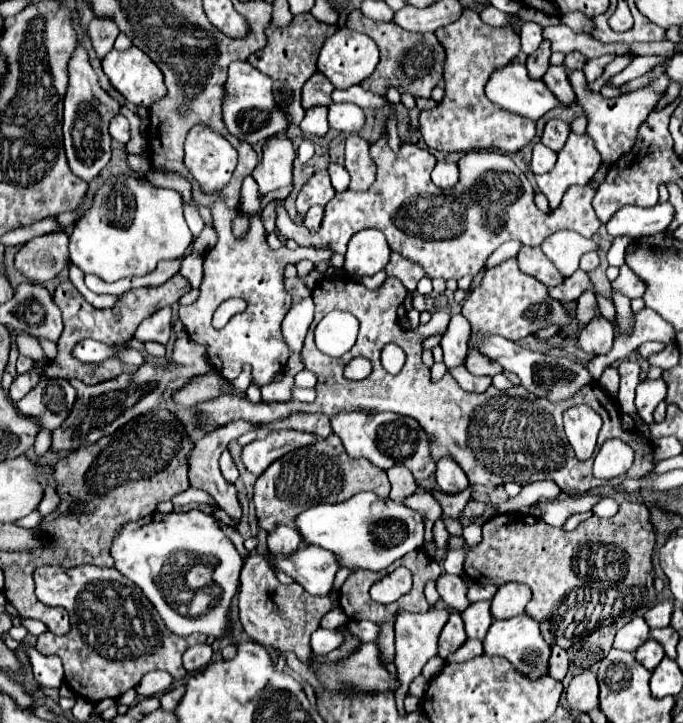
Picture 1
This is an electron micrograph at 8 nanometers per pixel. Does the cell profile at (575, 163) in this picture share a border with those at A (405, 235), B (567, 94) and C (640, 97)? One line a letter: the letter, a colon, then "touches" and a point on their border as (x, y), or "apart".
A: touches (565, 193)
B: apart
C: touches (595, 147)

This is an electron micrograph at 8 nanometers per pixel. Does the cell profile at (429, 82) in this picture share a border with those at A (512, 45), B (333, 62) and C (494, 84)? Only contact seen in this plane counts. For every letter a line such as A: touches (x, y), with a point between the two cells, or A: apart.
A: touches (444, 55)
B: touches (373, 42)
C: apart

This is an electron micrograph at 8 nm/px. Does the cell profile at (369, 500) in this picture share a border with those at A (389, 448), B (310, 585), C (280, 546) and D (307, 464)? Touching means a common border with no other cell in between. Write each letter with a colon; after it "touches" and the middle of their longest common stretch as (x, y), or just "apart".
A: apart
B: touches (325, 550)
C: touches (298, 533)
D: touches (339, 502)

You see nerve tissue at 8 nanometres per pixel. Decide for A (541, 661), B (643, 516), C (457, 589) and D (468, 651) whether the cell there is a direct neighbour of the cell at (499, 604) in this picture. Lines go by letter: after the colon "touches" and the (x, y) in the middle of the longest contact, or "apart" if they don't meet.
A: touches (509, 618)
B: touches (525, 584)
C: apart
D: apart

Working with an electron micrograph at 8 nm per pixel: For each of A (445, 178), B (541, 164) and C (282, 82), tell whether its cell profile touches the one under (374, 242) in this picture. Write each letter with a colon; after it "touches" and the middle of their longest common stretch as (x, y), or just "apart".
A: apart
B: apart
C: apart

